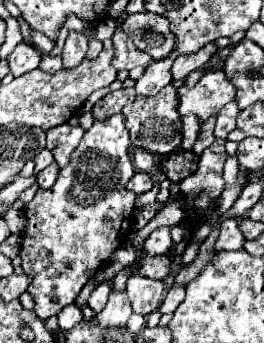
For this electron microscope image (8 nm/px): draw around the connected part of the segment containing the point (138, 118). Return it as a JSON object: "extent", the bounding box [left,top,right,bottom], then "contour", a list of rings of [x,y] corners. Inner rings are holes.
{"extent":[92,84,182,154],"contour":[[[168,84],[162,88],[156,96],[150,98],[138,98],[134,96],[134,88],[122,88],[118,92],[110,92],[104,100],[94,104],[92,114],[94,118],[108,118],[116,112],[122,112],[126,116],[126,124],[130,134],[130,141],[133,147],[144,148],[152,154],[172,154],[182,144],[182,120],[178,114],[178,96],[176,88]]]}

